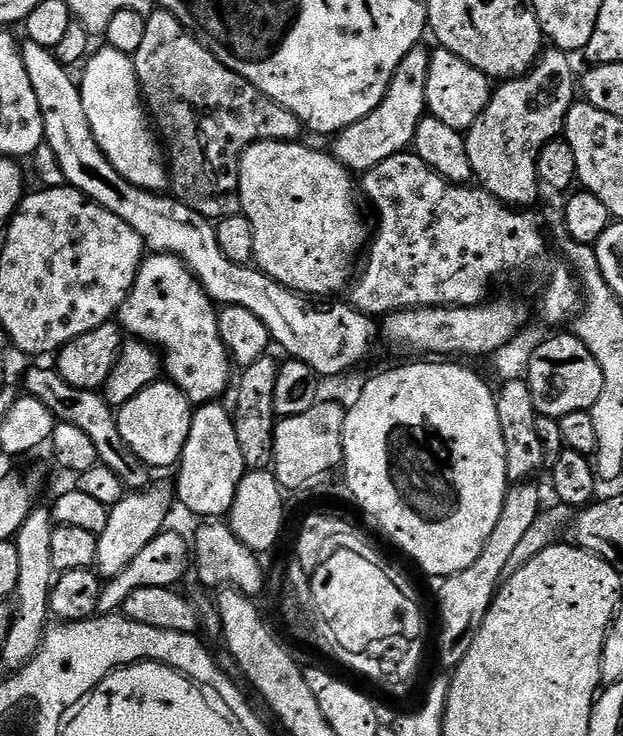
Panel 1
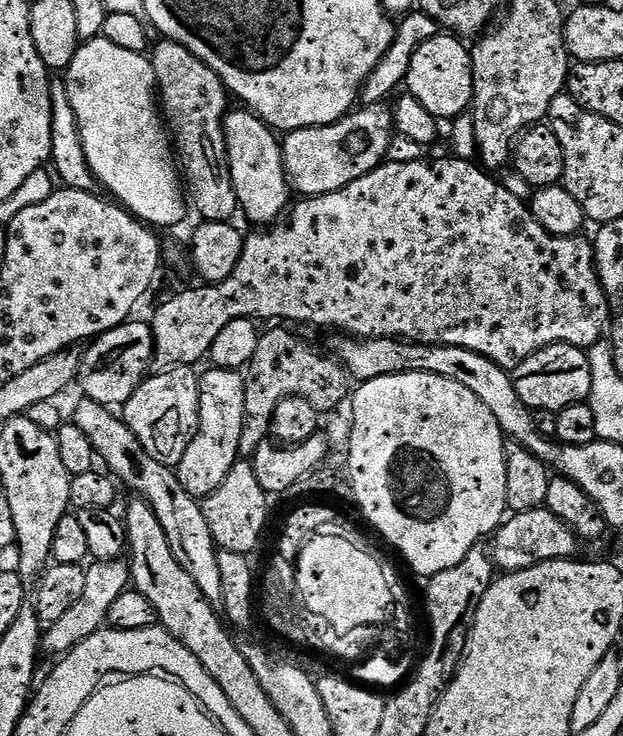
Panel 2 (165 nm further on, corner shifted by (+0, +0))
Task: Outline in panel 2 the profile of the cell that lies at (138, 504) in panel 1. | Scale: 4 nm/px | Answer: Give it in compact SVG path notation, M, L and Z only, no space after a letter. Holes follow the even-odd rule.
M123 559L105 560L92 567L96 568L89 567L86 571L86 586L82 589L82 598L78 598L73 608L63 618L58 618L58 622L47 625L42 636L42 648L47 655L49 652L55 658L63 658L86 638L101 631L108 624L110 606L114 606L118 594L129 591L130 568Z

